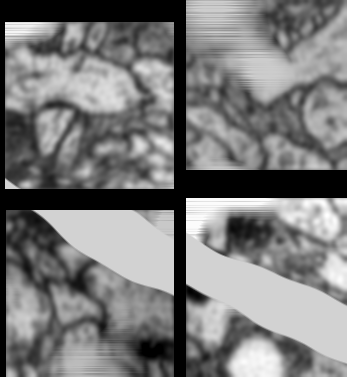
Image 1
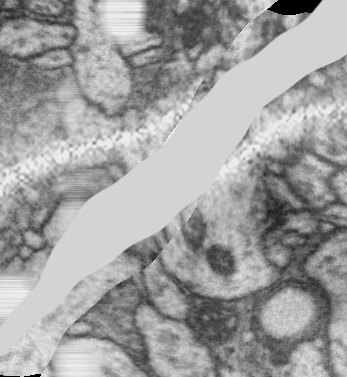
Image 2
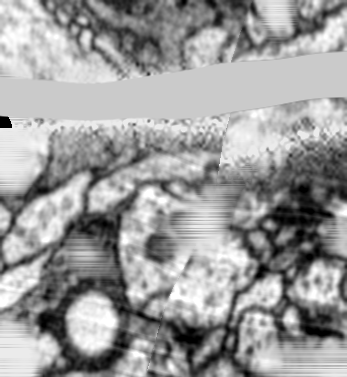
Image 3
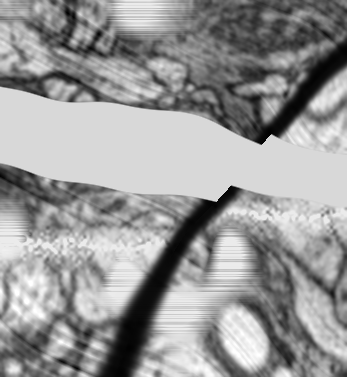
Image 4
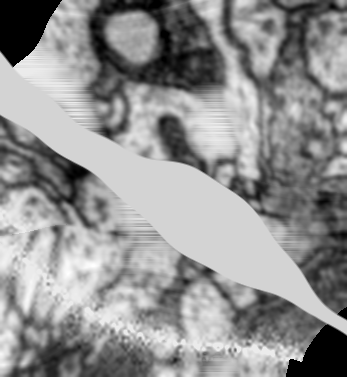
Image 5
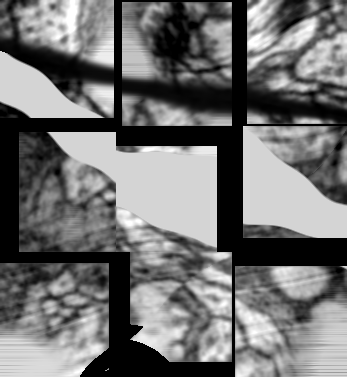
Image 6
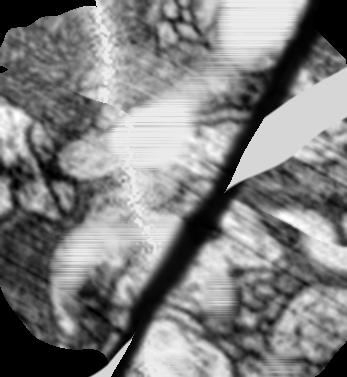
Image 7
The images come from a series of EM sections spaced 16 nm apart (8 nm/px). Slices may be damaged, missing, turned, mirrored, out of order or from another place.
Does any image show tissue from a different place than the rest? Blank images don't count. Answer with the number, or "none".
none

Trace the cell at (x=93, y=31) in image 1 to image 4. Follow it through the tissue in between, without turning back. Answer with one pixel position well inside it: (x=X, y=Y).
(x=104, y=45)

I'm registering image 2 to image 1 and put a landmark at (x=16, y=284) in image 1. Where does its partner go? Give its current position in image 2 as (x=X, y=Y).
(x=246, y=0)

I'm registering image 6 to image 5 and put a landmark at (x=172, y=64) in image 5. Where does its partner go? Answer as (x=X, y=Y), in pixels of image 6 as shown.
(x=251, y=271)

